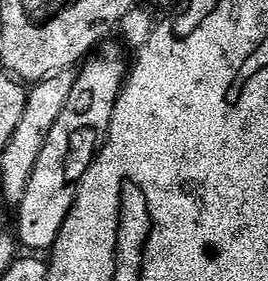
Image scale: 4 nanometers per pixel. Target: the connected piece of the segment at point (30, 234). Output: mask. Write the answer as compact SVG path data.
M109 42L99 45L96 53L87 57L84 65L77 71L68 104L64 112L60 112L60 120L52 124L52 132L48 132L44 148L40 148L40 160L36 160L36 168L32 168L24 200L17 203L16 238L21 245L23 242L30 249L27 251L46 252L53 247L60 236L60 228L64 228L68 212L74 207L78 184L94 163L94 157L102 149L102 143L106 141L106 134L110 131L112 112L128 73L128 58L126 62L127 51L121 45L118 47L116 43Z

